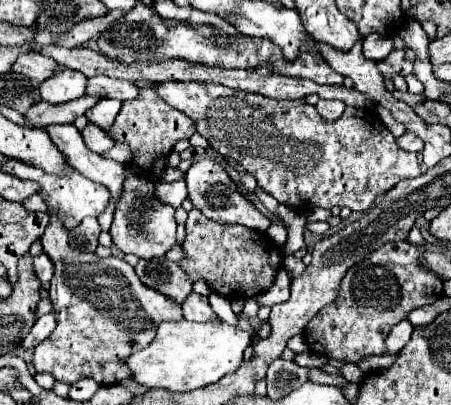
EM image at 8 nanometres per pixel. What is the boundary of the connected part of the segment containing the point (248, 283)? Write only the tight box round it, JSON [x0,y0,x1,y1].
[177,208,283,300]

